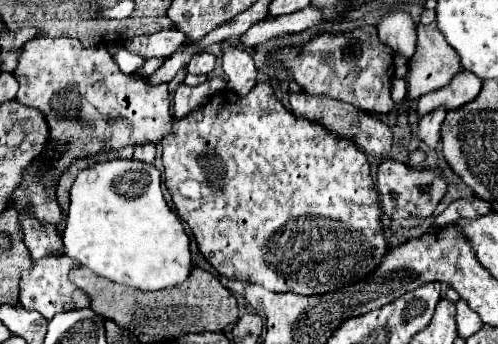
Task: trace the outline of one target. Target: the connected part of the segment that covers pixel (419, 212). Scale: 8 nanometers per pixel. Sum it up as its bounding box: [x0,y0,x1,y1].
[377,158,445,228]

